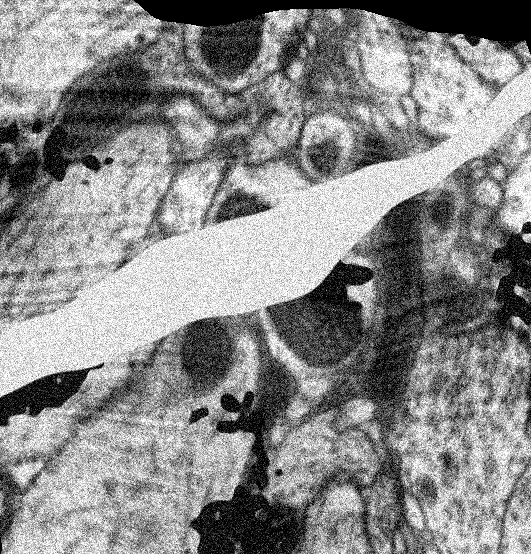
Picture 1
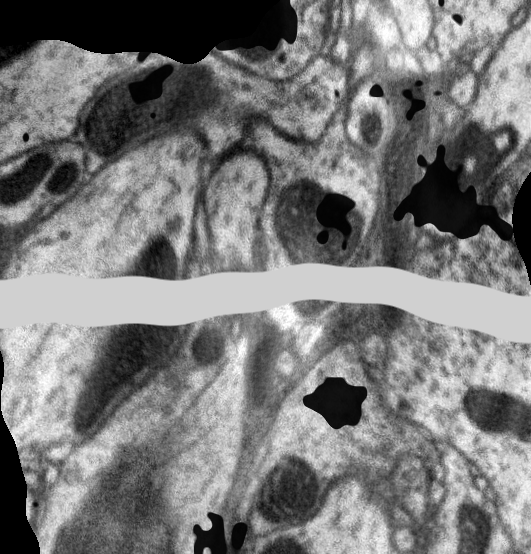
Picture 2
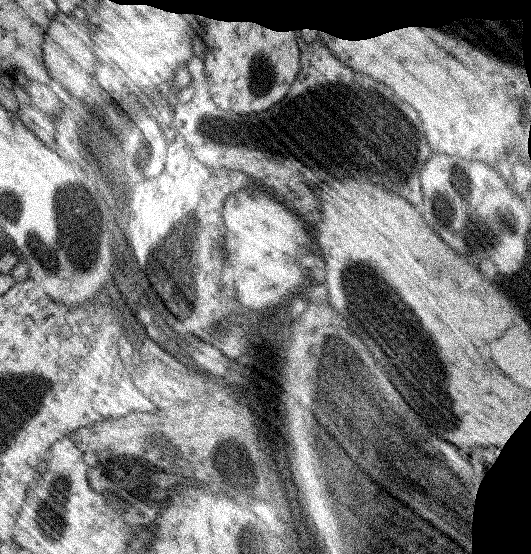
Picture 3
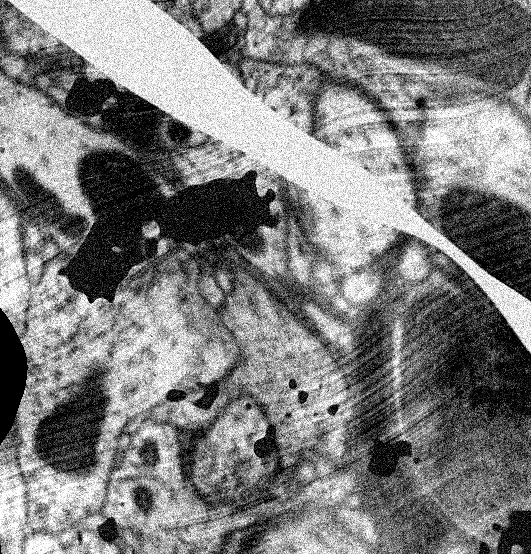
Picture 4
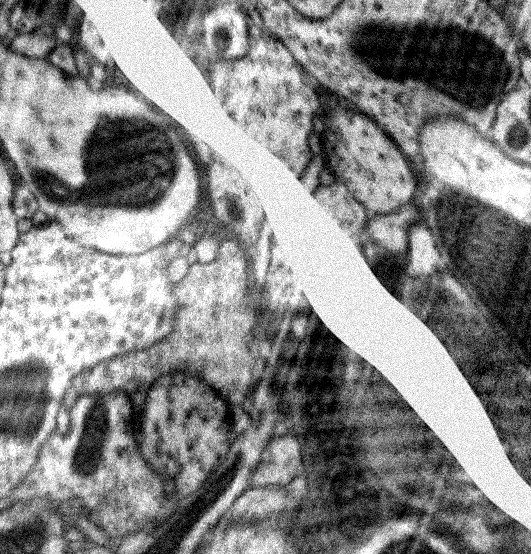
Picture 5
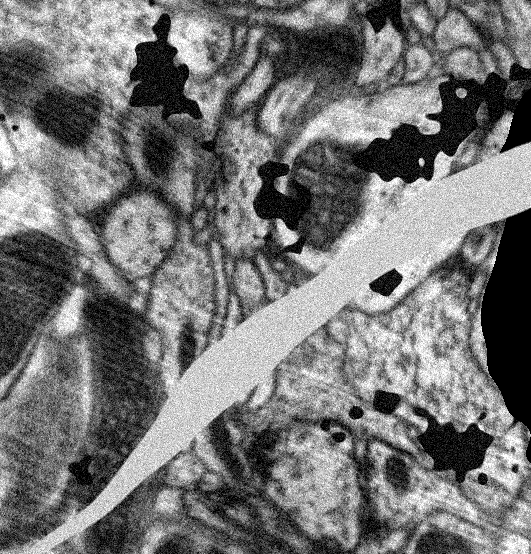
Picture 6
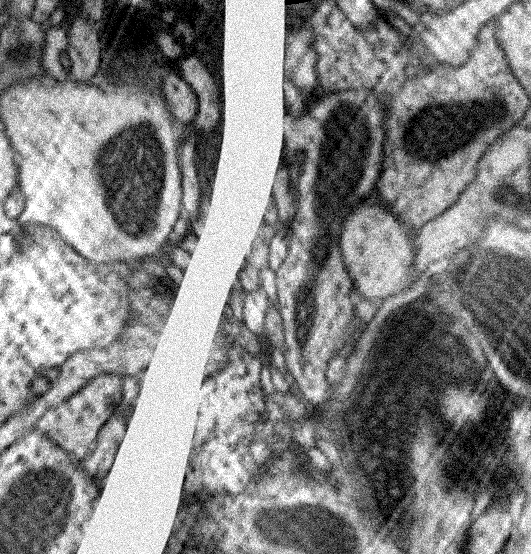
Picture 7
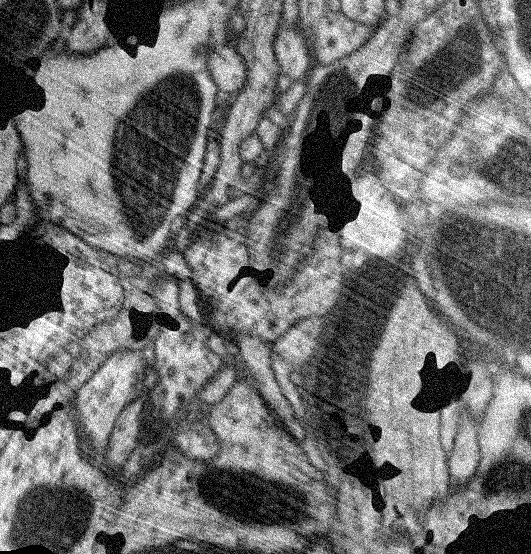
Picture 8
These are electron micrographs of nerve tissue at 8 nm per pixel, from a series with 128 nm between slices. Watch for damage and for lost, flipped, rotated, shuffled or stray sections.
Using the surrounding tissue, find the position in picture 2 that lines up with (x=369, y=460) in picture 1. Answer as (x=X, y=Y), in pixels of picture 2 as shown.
(x=396, y=418)

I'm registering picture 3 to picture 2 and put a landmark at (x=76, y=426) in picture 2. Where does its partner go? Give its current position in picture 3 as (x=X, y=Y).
(x=440, y=419)

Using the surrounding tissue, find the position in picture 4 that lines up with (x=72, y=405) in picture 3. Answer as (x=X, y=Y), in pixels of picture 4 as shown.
(x=160, y=373)

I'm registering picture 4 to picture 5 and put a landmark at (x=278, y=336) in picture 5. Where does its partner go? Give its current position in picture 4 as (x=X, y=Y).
(x=341, y=366)

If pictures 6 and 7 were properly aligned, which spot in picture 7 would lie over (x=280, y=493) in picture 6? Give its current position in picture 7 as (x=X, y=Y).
(x=239, y=458)

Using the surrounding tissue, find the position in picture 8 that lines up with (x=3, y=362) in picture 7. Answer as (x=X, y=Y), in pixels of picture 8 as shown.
(x=37, y=346)

